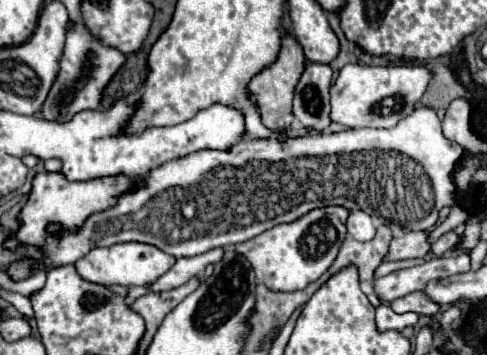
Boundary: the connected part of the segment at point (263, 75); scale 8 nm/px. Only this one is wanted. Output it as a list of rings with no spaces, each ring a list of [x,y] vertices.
[[[283,33],[281,39],[281,51],[275,63],[271,63],[269,67],[265,67],[263,71],[259,71],[251,81],[249,81],[249,91],[253,93],[263,123],[269,129],[287,129],[291,127],[293,121],[293,113],[291,113],[291,101],[293,101],[293,91],[297,85],[297,79],[301,79],[301,71],[305,67],[305,53],[301,49],[301,45],[297,43],[297,39],[289,33]]]

